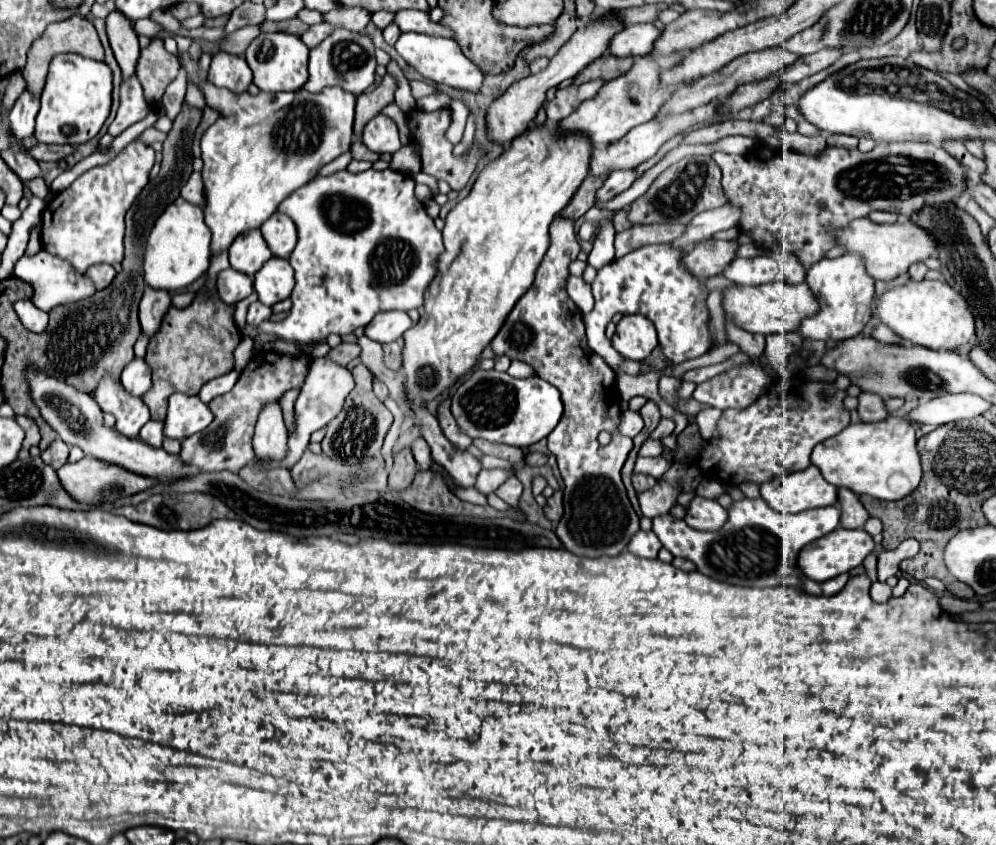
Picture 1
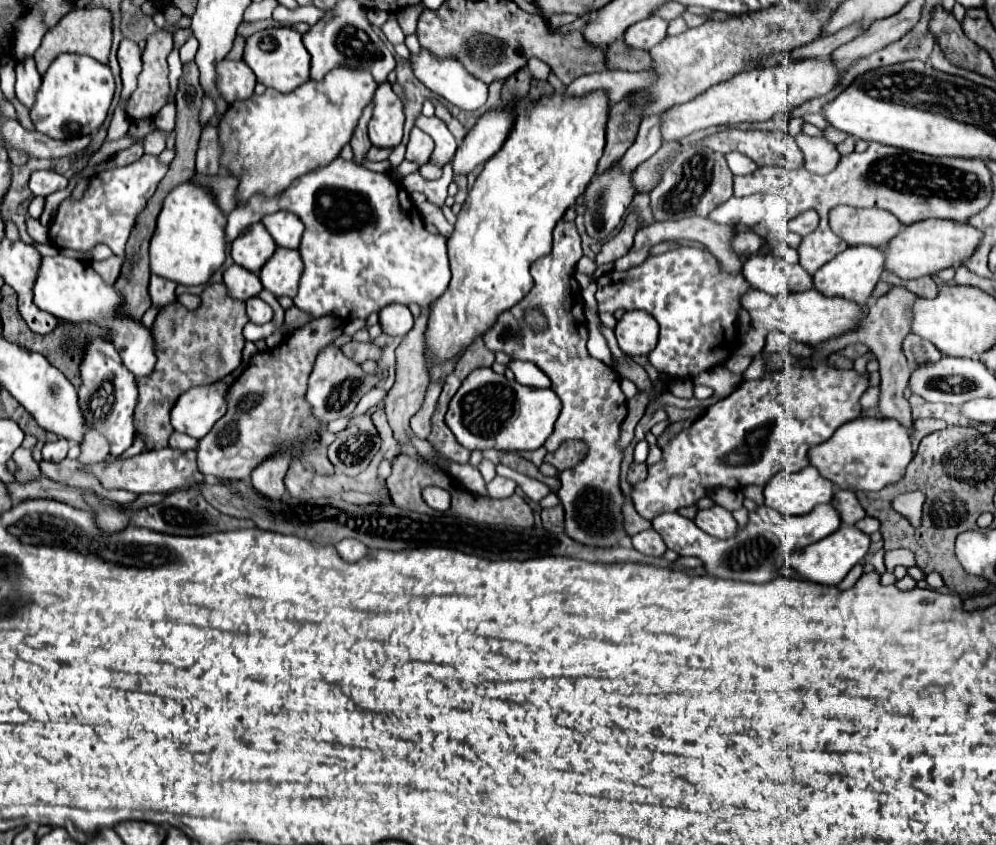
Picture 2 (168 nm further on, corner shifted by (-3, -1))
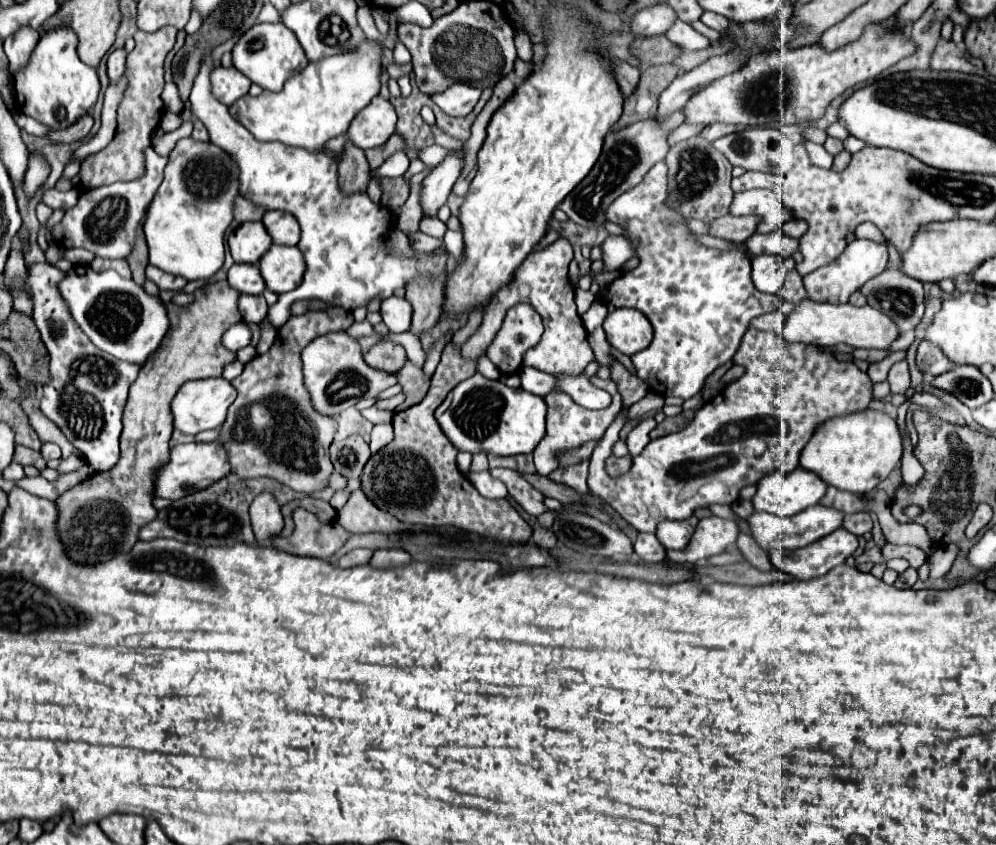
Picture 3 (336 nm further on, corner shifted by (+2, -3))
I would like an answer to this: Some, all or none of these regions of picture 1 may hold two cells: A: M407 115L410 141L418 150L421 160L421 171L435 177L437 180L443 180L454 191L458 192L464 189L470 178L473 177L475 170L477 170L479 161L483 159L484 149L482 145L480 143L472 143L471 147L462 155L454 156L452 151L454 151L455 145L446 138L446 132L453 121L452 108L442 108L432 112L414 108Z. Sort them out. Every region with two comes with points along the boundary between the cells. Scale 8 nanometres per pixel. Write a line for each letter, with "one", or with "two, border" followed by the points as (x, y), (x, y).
A: one

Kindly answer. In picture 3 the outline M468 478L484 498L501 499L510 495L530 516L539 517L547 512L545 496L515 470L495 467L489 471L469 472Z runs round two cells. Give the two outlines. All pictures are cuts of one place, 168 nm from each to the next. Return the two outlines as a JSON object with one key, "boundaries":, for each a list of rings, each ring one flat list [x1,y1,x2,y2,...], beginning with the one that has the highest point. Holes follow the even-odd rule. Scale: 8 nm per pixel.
{"boundaries":[[[495,467,489,469,492,477,501,480,506,485,509,495,514,498,530,516,539,517,544,512,547,512,547,508,544,503,543,494,538,492,536,488,533,488,531,484,526,481,521,473,515,472,515,470,506,467]],[[489,471,469,472,469,480,484,498,501,499,509,495,506,485,492,477]]]}

